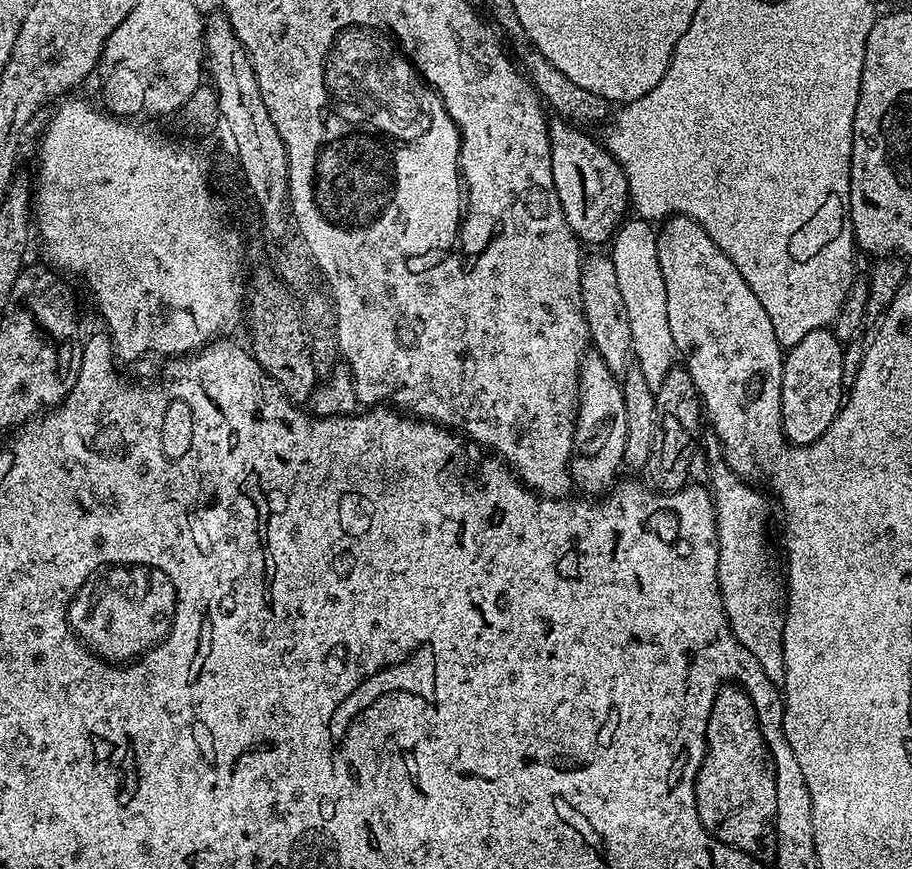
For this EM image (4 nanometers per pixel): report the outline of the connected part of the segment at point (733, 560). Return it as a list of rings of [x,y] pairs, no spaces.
[[[711,426],[705,427],[701,431],[698,441],[700,450],[704,453],[707,460],[708,486],[712,494],[712,505],[716,507],[716,533],[718,534],[718,586],[722,594],[722,606],[726,610],[726,618],[730,630],[734,634],[734,638],[738,642],[742,642],[742,646],[746,646],[746,650],[750,650],[750,654],[754,654],[754,658],[758,658],[758,666],[762,666],[762,670],[766,670],[766,678],[770,678],[777,686],[783,685],[784,682],[784,613],[786,611],[786,592],[782,587],[782,580],[776,577],[776,572],[772,569],[772,556],[768,553],[768,500],[769,497],[763,491],[759,492],[759,487],[753,486],[743,476],[738,476],[731,472],[729,463],[725,460],[725,454],[721,446],[720,435],[714,431]]]

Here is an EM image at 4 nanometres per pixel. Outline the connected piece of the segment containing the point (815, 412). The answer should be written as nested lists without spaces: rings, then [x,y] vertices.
[[[831,327],[810,331],[796,345],[787,349],[782,370],[782,426],[792,446],[813,444],[834,422],[846,399],[844,345]]]

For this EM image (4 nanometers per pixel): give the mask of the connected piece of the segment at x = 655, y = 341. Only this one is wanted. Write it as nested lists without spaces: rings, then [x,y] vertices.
[[[639,218],[627,219],[617,229],[611,241],[609,260],[614,262],[618,275],[618,290],[629,315],[632,356],[637,368],[653,390],[665,378],[678,356],[673,334],[670,333],[669,314],[666,309],[666,284],[658,262],[657,229],[651,221]]]

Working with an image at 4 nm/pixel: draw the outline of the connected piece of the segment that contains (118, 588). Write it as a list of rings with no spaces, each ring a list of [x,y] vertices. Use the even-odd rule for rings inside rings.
[[[118,564],[105,567],[89,578],[76,592],[68,607],[68,625],[91,651],[109,662],[132,662],[155,648],[167,636],[176,613],[178,597],[174,582],[162,570],[145,564]]]

